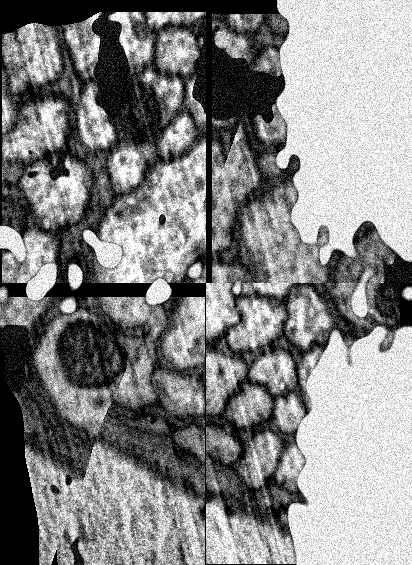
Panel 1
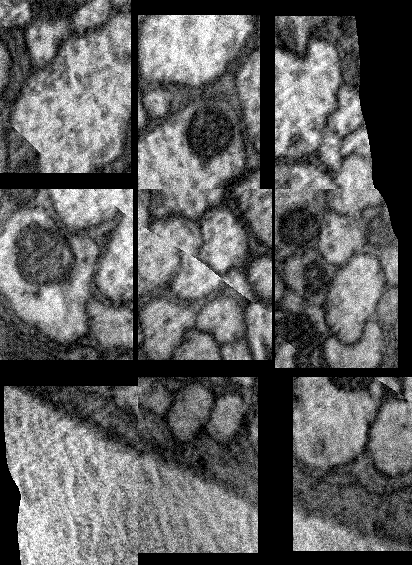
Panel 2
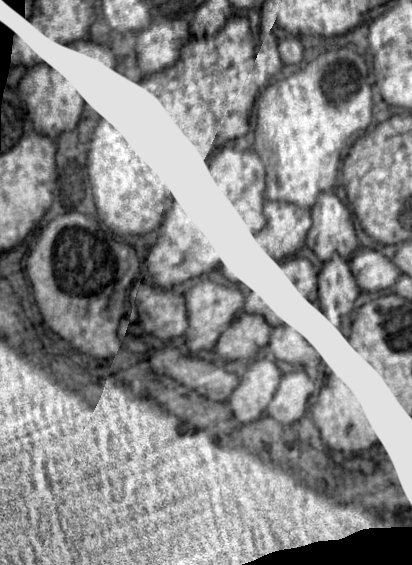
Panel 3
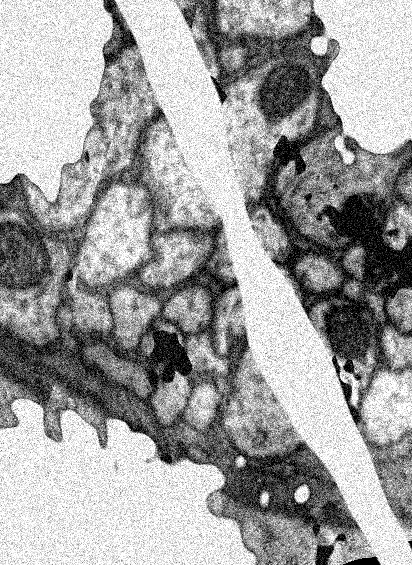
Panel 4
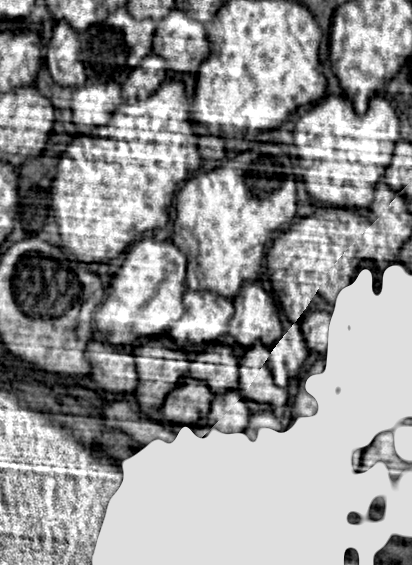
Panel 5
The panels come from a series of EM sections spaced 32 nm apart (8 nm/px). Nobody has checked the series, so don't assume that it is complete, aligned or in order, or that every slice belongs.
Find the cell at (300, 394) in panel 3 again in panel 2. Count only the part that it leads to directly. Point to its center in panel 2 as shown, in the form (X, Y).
(226, 419)

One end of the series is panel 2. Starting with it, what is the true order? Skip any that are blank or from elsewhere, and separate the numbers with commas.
2, 4, 1, 3, 5

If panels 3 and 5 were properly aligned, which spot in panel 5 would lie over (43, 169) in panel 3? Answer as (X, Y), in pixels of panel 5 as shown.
(4, 196)

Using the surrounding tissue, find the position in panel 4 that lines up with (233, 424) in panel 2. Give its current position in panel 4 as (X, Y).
(207, 412)

